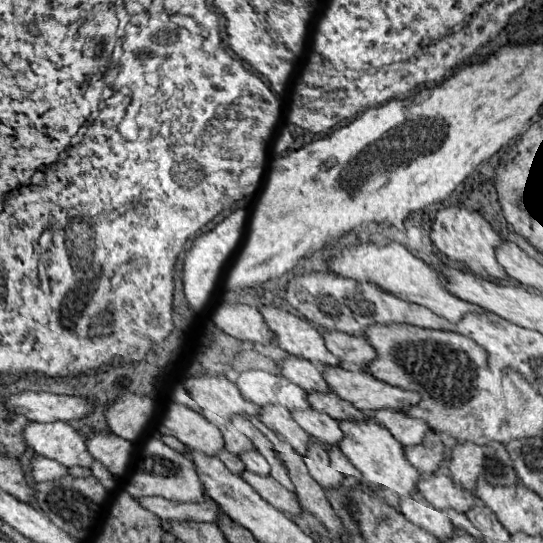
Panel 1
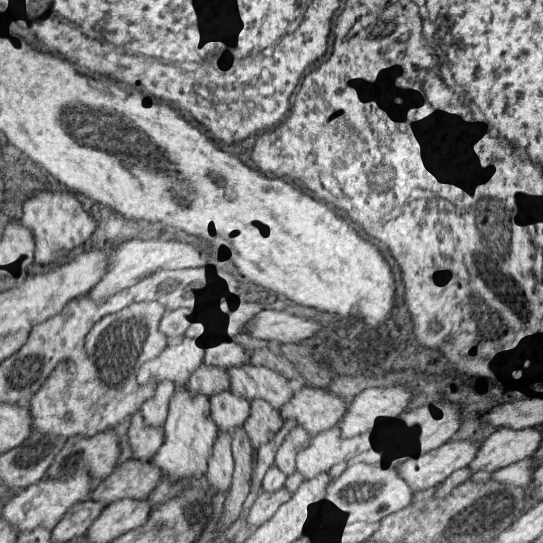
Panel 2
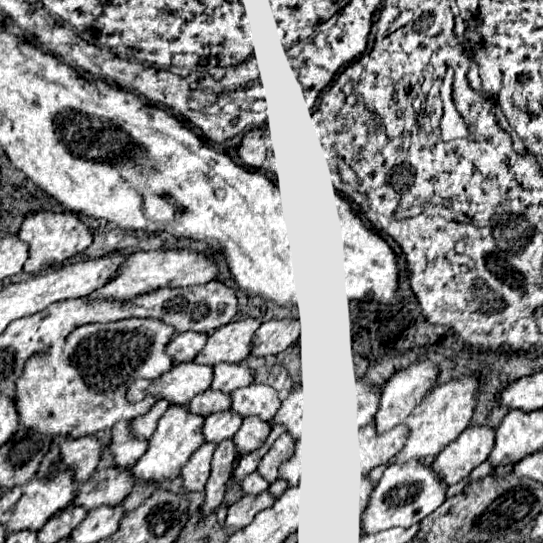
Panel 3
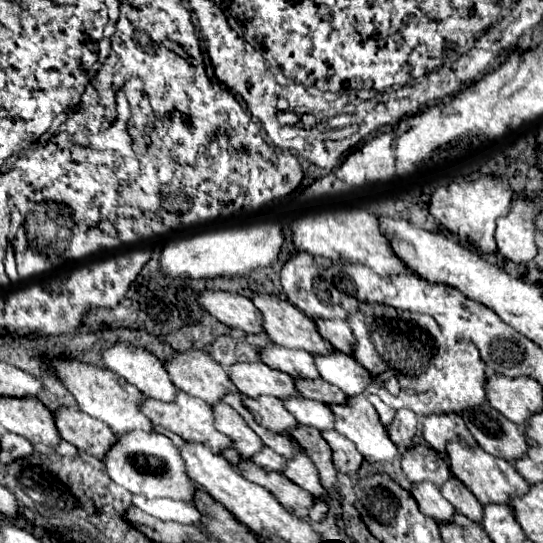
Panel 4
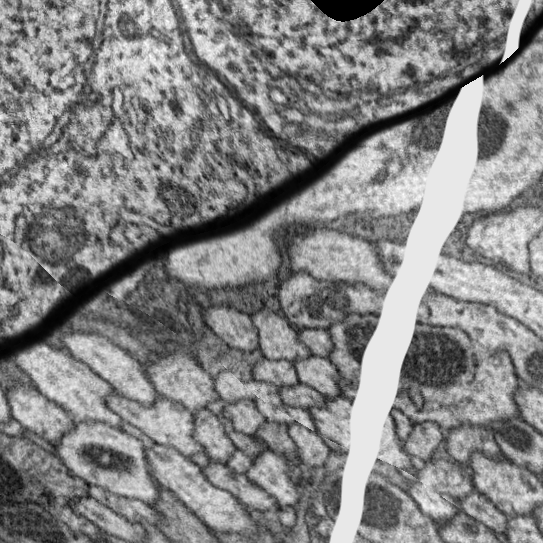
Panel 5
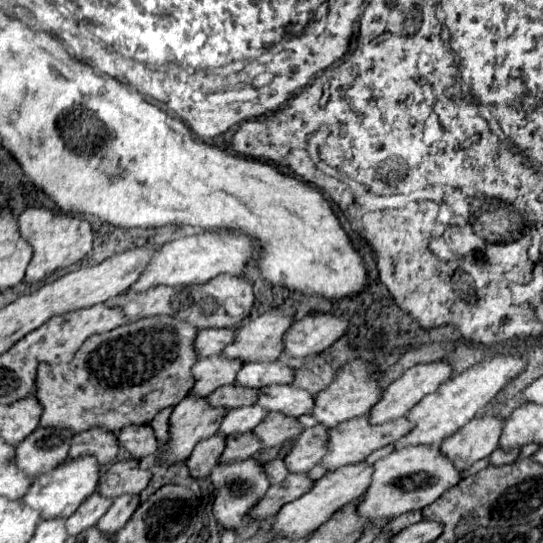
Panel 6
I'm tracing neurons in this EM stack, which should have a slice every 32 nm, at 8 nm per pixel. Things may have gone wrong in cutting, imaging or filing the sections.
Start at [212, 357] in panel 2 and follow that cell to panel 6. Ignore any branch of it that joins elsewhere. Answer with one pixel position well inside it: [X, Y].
[254, 375]

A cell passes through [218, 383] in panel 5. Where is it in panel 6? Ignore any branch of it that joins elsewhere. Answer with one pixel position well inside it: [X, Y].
[295, 402]

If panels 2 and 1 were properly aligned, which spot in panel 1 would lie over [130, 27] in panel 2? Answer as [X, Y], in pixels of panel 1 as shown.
[401, 38]

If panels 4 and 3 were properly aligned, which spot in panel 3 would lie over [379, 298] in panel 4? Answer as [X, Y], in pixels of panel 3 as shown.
[140, 312]

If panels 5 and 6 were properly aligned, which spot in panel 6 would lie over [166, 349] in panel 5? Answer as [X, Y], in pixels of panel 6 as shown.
[358, 374]

